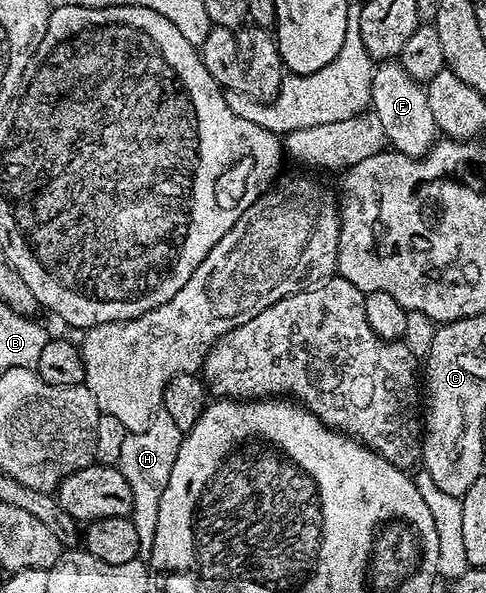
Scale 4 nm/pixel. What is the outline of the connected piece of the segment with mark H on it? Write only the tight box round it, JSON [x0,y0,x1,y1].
[118,408,182,560]

